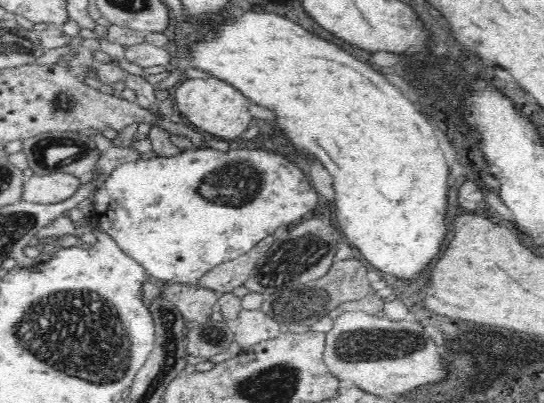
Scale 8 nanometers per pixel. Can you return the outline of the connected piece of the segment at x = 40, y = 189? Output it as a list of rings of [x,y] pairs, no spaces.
[[[55,171],[49,175],[35,174],[24,182],[22,198],[41,204],[67,201],[80,191],[84,182],[85,178],[75,177],[72,173]]]

